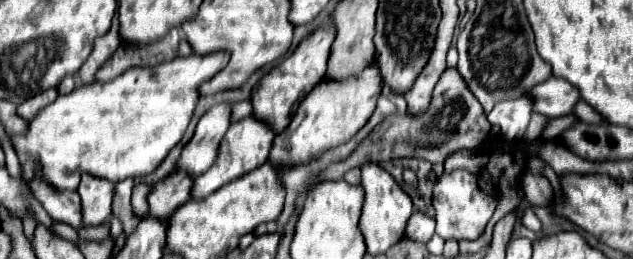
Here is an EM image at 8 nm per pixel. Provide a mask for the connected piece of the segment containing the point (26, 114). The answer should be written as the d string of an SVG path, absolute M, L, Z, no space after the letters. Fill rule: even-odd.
M48 89L46 93L40 93L40 95L32 97L30 101L24 101L24 103L18 107L18 117L22 117L22 119L28 121L30 117L34 117L34 113L38 113L40 109L44 109L50 101L54 101L54 97L58 97L56 89Z

